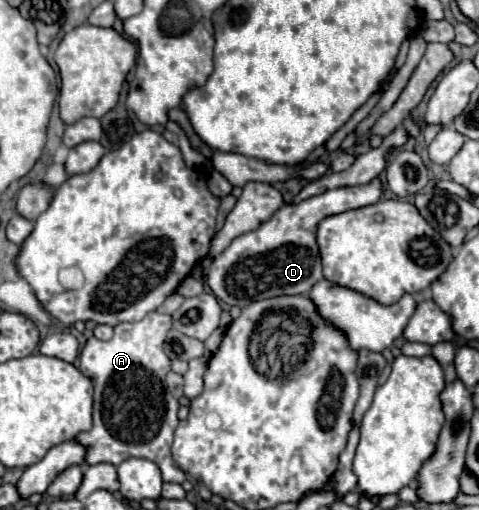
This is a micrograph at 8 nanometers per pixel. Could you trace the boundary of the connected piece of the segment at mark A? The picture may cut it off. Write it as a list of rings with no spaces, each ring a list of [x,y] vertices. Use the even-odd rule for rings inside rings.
[[[152,311],[140,321],[116,325],[110,341],[90,337],[84,345],[80,371],[94,383],[94,425],[76,439],[88,447],[86,465],[112,463],[118,467],[124,459],[144,457],[160,467],[164,481],[186,481],[186,473],[174,465],[170,455],[180,407],[178,399],[168,393],[164,383],[170,371],[170,359],[162,351],[162,343],[170,329],[170,315]]]

